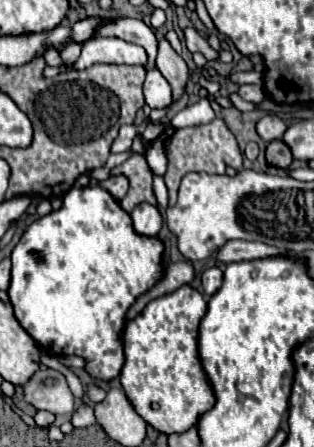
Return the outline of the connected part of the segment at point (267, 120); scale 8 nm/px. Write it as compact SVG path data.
M266 114L264 118L258 120L256 132L258 132L258 136L260 136L264 142L272 142L272 140L282 138L282 134L286 132L286 124L284 124L284 120L280 120L278 116Z

